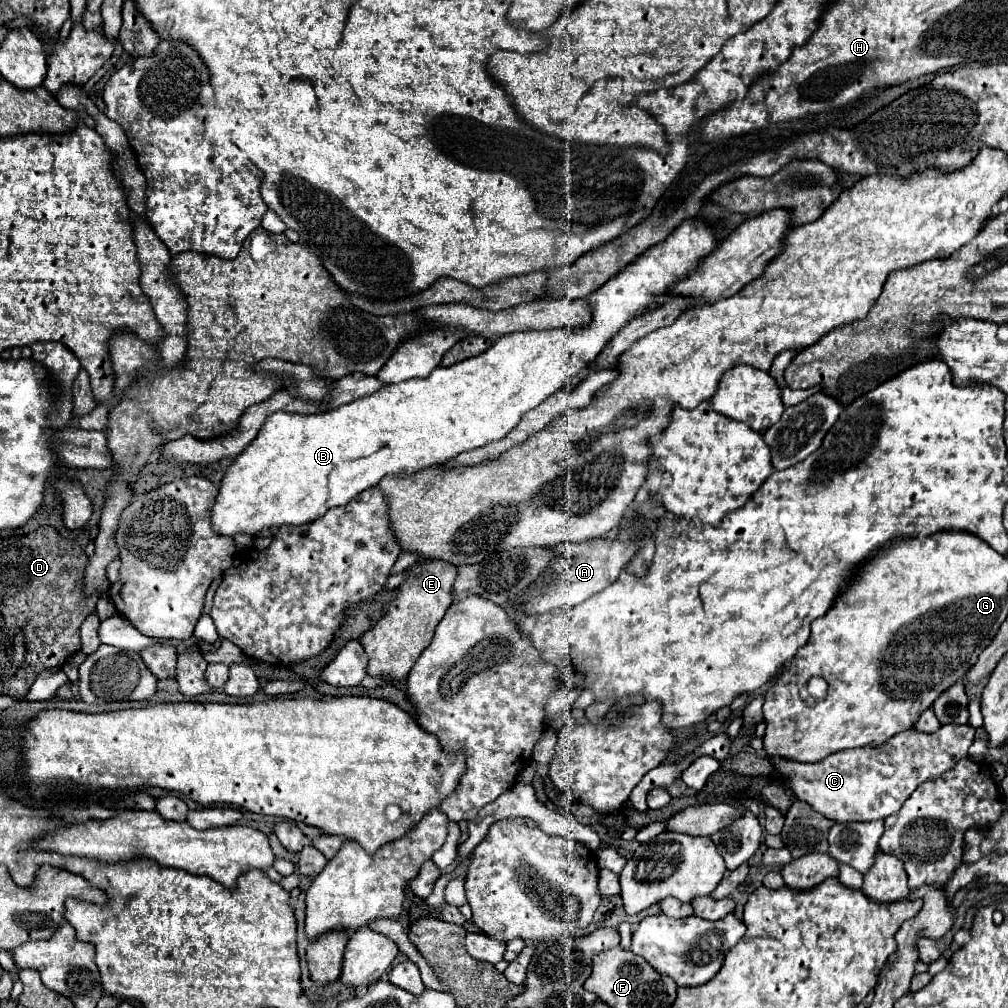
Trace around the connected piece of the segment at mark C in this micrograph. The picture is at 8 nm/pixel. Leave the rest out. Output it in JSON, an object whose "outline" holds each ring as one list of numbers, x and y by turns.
{"outline":[[945,724,935,734,923,734,915,728,895,734,881,746,863,746,841,750,815,764,801,764,773,756,773,764,789,782,799,800,811,804,819,814,835,822,869,822,885,820,895,814,913,790,951,770,973,744,975,728,969,724]]}

